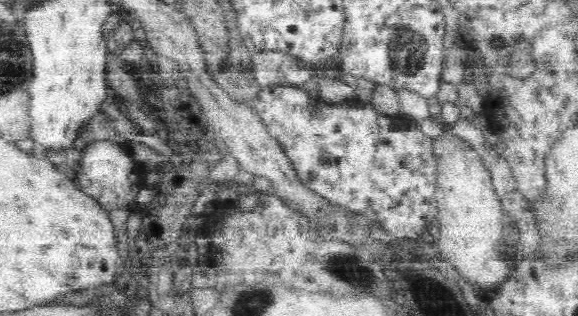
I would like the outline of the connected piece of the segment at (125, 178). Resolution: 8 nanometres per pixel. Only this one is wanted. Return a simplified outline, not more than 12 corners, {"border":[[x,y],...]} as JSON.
{"border":[[91,143],[75,178],[107,212],[132,206],[141,187],[134,159]]}

